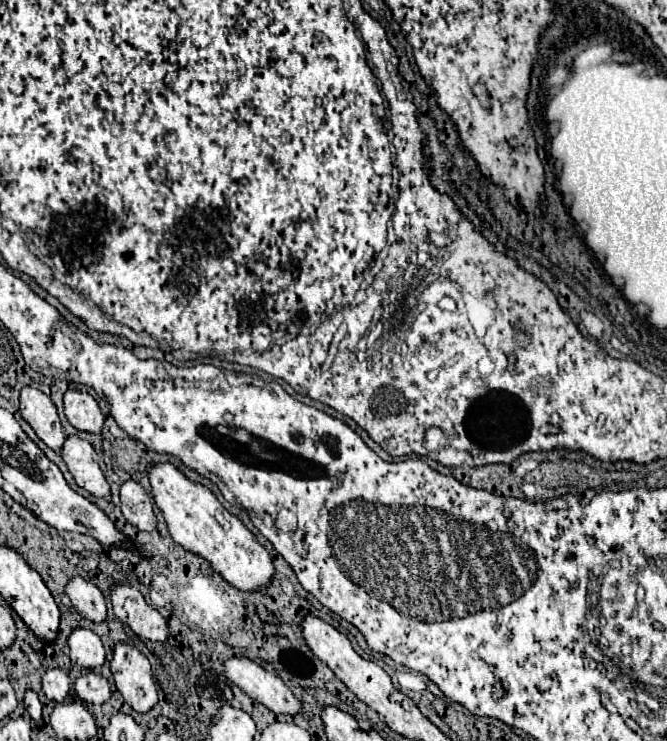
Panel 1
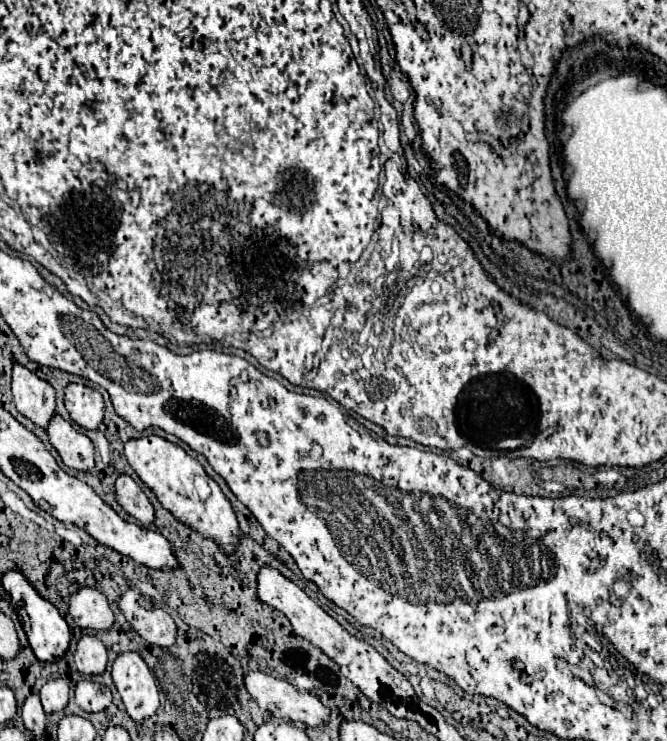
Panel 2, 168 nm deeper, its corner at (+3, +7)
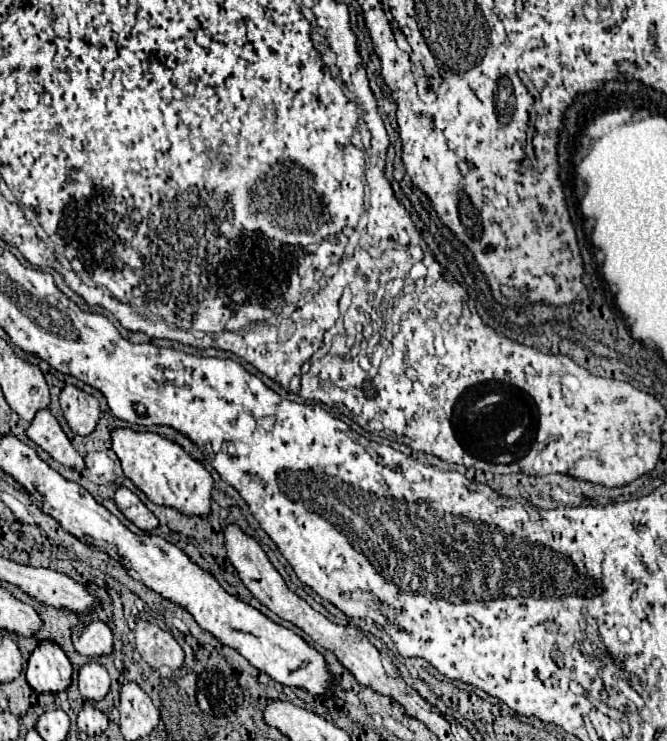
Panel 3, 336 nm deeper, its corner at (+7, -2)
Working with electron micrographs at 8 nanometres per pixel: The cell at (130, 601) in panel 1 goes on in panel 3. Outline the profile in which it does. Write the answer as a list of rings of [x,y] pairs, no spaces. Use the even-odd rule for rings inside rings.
[[[136,620],[134,638],[136,638],[136,650],[140,652],[142,660],[152,668],[162,668],[162,666],[168,666],[170,670],[182,668],[184,650],[170,632],[162,630],[152,622]]]

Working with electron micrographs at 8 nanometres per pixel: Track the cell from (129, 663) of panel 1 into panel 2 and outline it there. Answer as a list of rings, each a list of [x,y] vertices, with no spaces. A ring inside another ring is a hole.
[[[136,651],[118,653],[112,665],[112,679],[134,721],[142,721],[158,711],[156,677]]]

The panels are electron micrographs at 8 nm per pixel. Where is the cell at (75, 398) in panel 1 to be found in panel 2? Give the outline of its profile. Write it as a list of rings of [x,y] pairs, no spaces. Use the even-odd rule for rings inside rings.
[[[70,383],[66,387],[64,405],[78,427],[98,429],[104,419],[102,395],[84,383]]]

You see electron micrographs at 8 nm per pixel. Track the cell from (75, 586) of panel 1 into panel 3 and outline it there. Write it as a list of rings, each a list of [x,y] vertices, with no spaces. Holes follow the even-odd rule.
[[[90,622],[74,628],[72,644],[88,658],[98,658],[112,652],[112,630],[104,622]]]

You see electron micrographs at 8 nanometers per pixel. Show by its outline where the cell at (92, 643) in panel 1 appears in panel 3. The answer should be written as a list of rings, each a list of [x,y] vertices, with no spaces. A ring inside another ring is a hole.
[[[88,662],[86,666],[80,668],[78,686],[80,686],[80,694],[84,698],[100,702],[110,690],[110,676],[108,676],[106,668],[100,666],[98,662]]]

